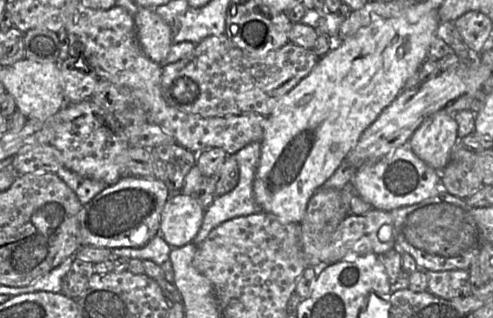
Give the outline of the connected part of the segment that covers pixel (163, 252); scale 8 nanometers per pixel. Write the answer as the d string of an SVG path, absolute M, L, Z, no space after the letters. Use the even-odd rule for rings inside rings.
M158 234L143 247L110 250L112 252L112 259L123 257L155 262L165 272L165 279L170 283L174 283L173 267L170 261L171 249L172 247Z

